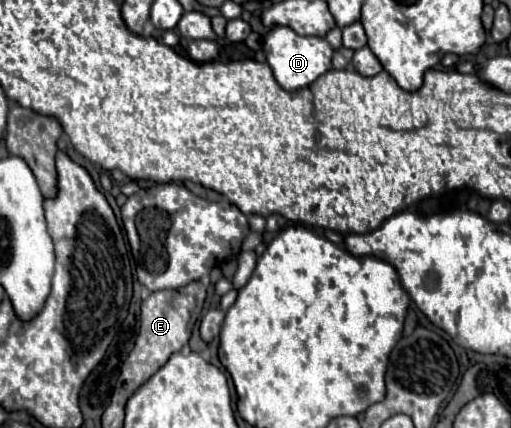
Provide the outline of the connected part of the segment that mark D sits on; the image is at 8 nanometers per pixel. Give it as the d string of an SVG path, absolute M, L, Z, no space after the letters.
M274 26L266 36L264 36L264 52L268 58L268 64L274 72L276 82L284 90L300 90L312 84L318 76L328 72L332 68L332 46L328 44L326 38L320 36L300 36L292 28L286 26Z

